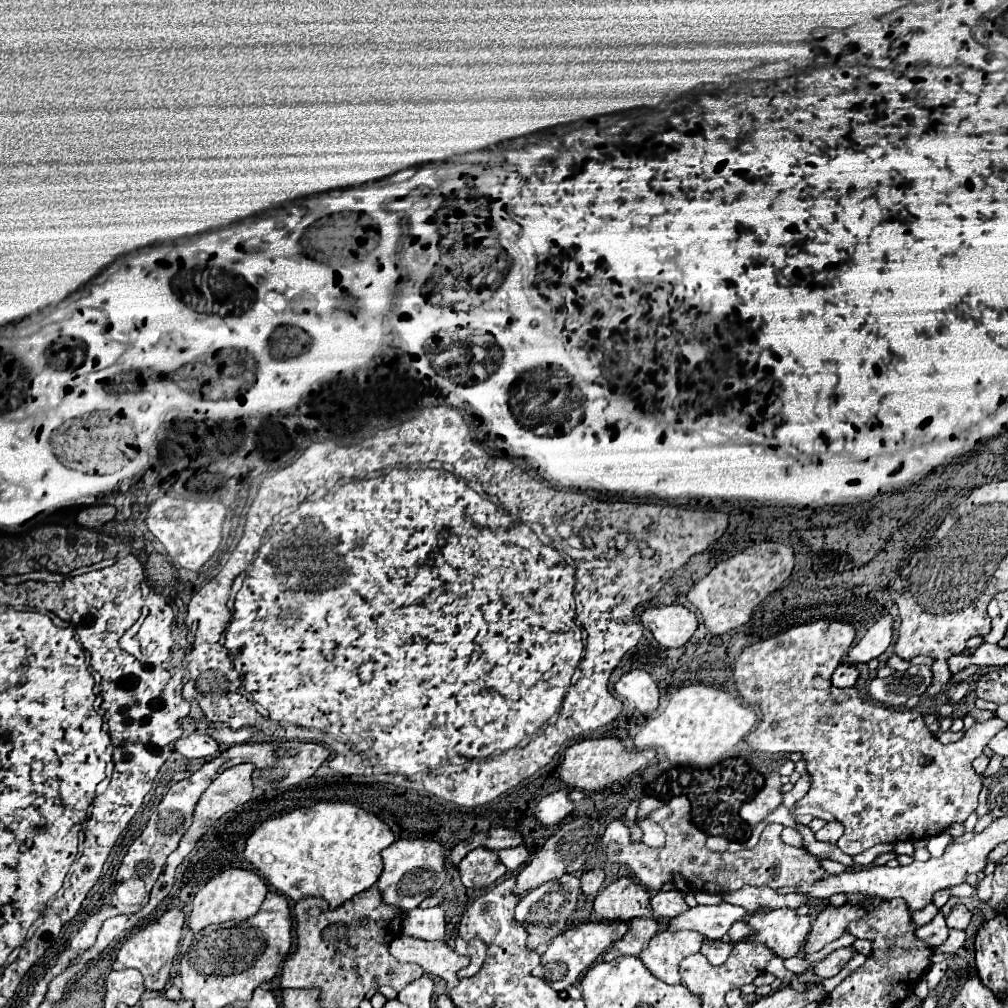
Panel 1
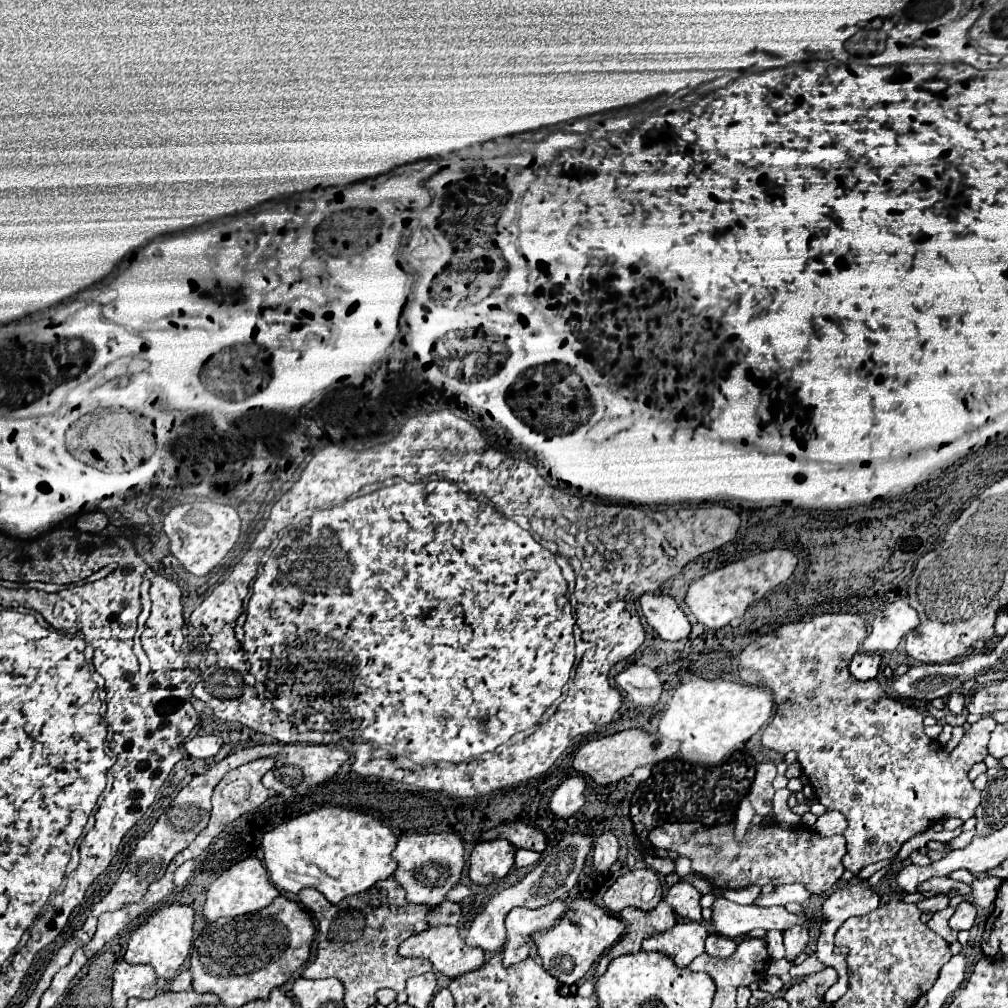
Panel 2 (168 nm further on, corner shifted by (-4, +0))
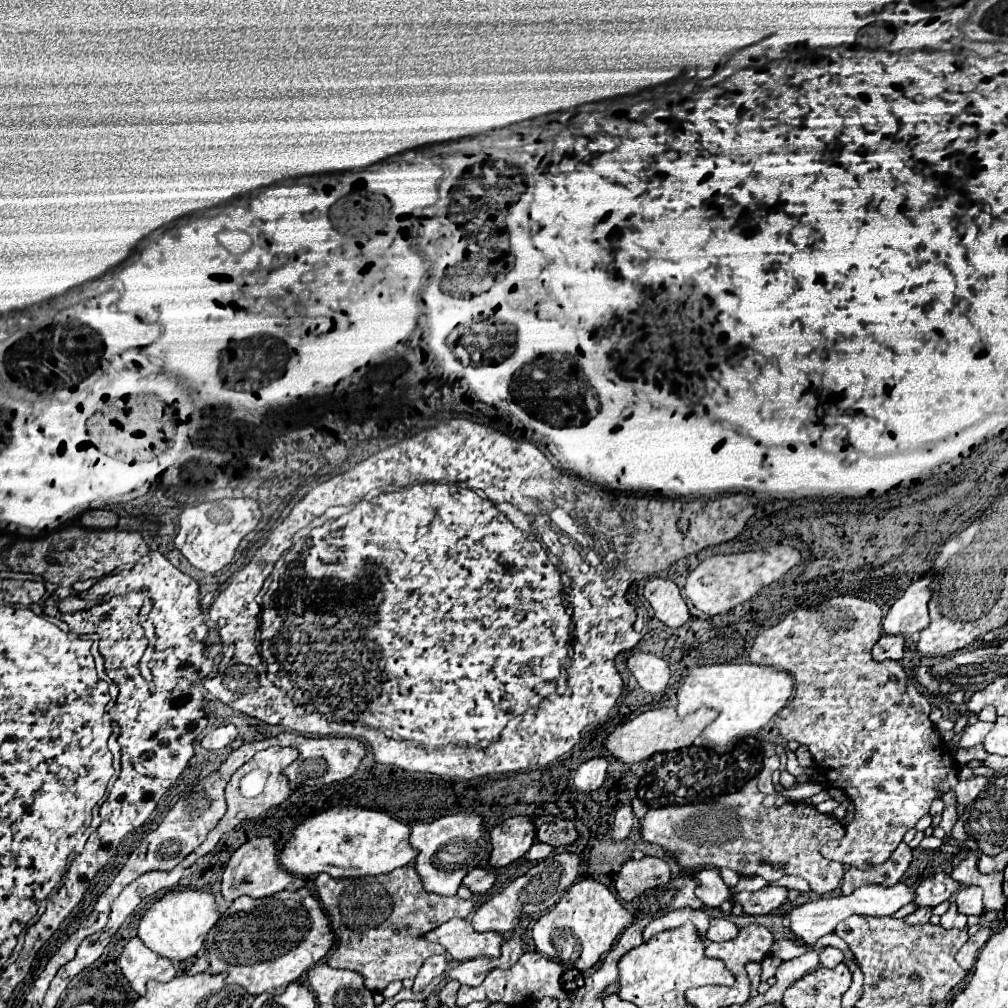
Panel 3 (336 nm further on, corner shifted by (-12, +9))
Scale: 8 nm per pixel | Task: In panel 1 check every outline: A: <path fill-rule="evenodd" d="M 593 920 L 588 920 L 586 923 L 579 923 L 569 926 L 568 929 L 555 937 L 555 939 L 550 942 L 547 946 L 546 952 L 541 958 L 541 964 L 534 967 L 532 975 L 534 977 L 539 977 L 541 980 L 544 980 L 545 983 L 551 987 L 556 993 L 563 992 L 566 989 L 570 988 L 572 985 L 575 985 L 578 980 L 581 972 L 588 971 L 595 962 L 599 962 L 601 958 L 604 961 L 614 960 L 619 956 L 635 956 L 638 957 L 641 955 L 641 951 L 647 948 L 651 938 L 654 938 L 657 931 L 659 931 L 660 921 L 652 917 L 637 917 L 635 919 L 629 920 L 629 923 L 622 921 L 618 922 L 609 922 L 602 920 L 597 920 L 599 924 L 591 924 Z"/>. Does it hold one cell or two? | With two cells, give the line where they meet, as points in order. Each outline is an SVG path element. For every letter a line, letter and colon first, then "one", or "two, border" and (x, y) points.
A: two, border (628, 923), (624, 934), (609, 945), (602, 958)

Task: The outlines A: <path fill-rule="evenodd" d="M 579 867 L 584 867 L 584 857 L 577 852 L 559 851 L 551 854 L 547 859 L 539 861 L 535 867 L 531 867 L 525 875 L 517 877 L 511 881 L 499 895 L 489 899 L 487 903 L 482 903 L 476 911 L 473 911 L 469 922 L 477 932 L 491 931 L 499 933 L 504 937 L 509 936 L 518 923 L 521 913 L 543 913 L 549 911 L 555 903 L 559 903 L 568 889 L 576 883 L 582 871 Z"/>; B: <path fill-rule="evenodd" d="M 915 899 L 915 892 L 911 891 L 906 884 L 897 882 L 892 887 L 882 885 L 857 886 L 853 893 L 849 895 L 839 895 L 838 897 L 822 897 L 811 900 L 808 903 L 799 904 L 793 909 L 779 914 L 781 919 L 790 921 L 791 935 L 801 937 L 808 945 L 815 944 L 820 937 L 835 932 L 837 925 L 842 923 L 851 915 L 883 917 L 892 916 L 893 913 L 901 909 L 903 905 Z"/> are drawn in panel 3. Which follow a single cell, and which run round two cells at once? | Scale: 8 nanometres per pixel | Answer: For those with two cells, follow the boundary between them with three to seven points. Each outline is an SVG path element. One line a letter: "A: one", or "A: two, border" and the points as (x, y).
A: one
B: one

